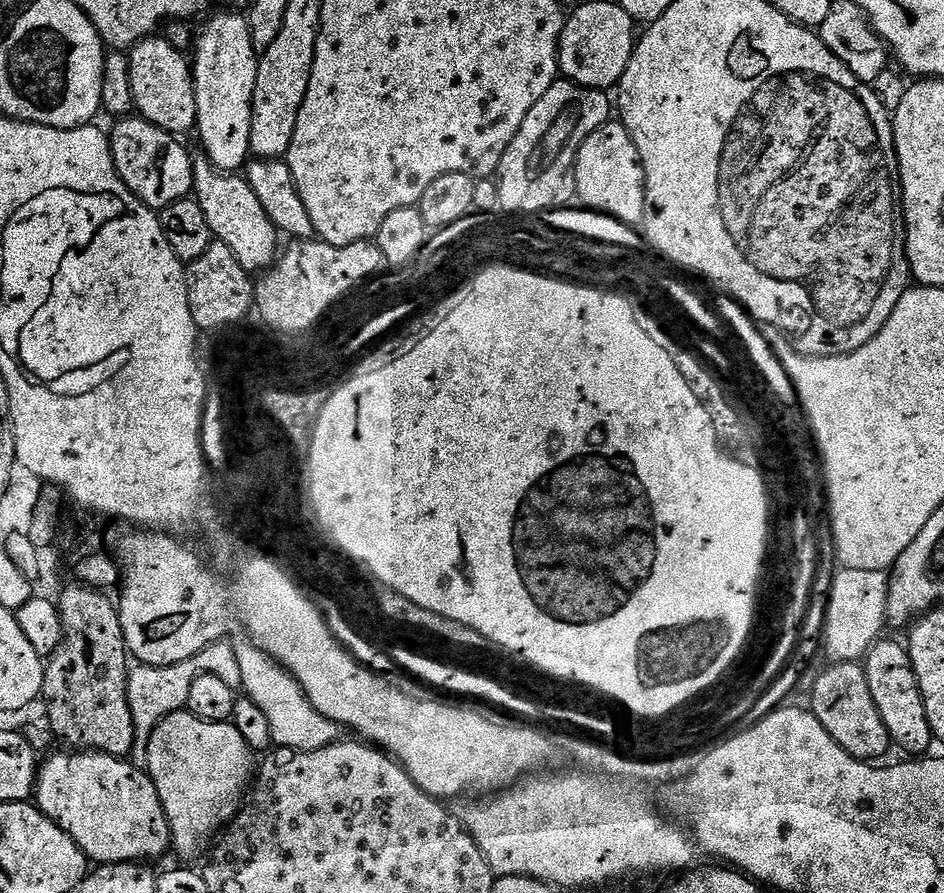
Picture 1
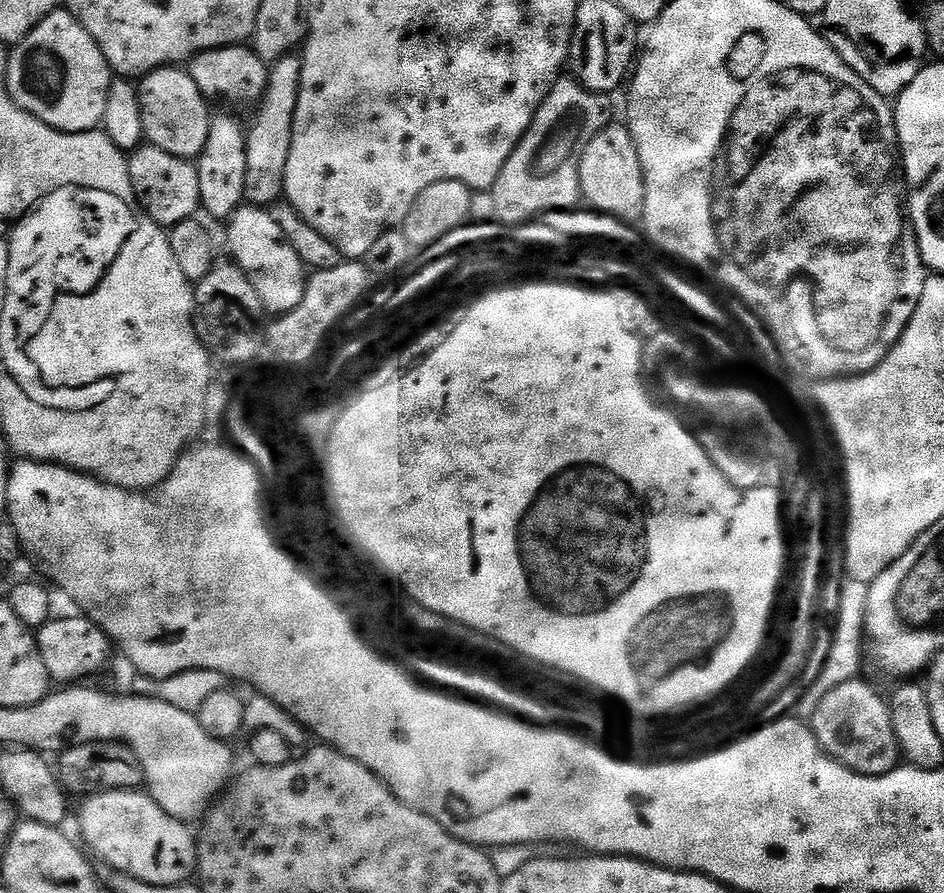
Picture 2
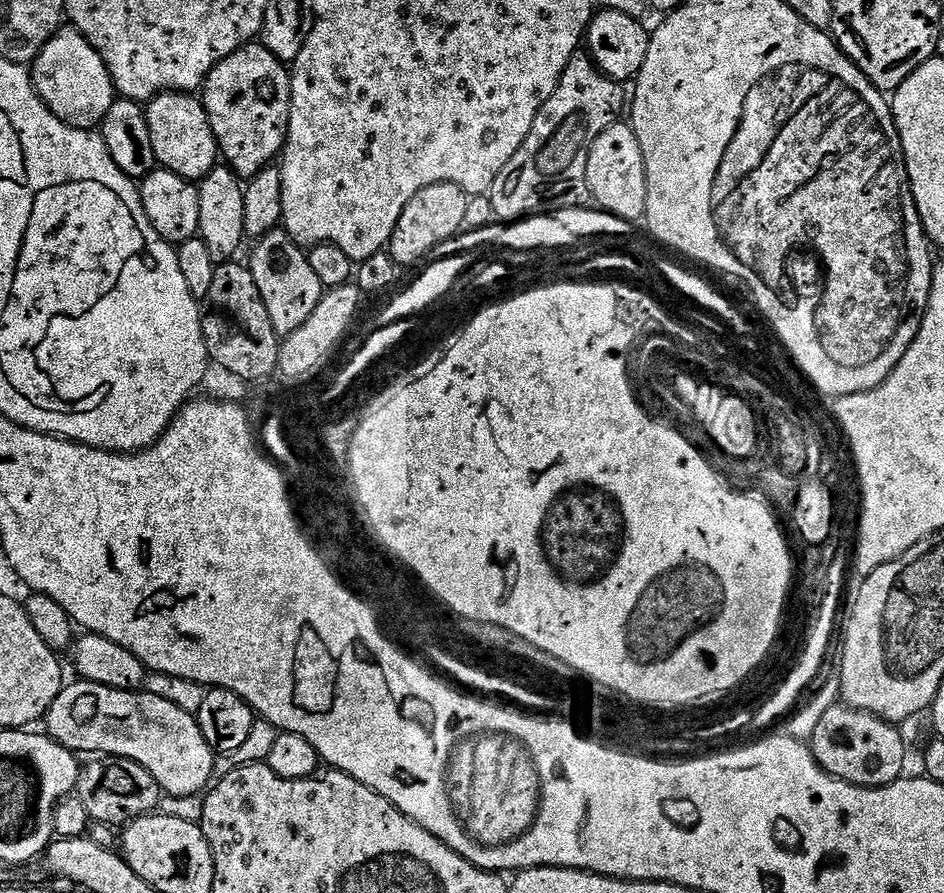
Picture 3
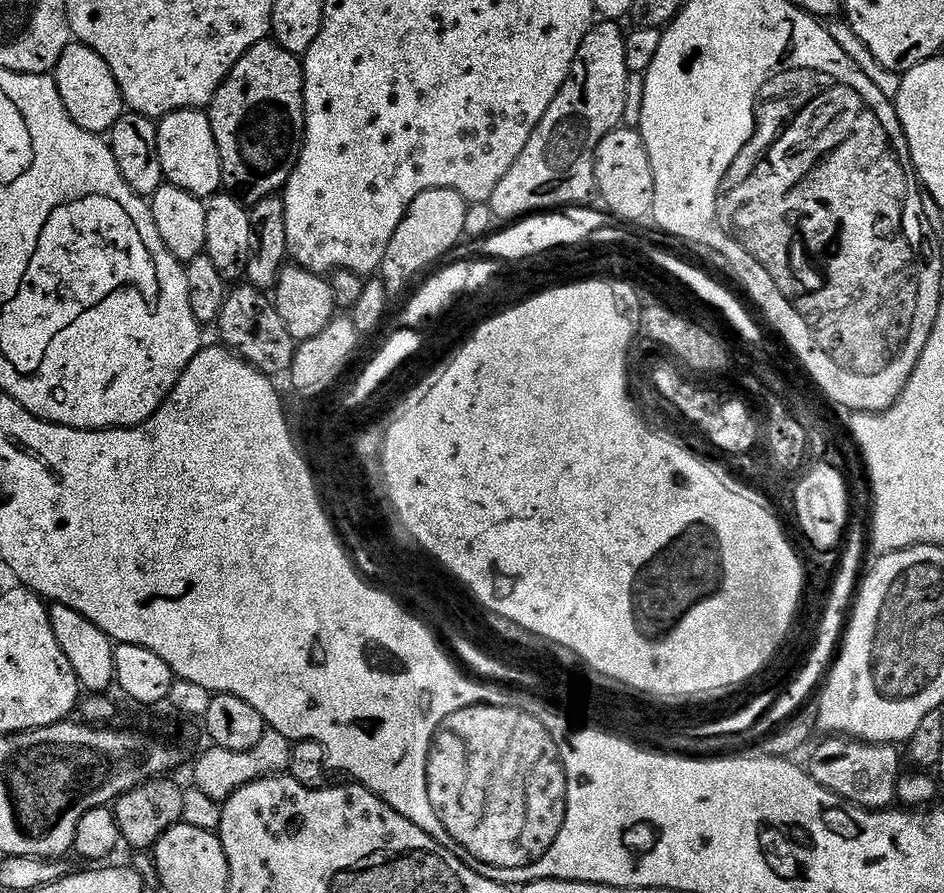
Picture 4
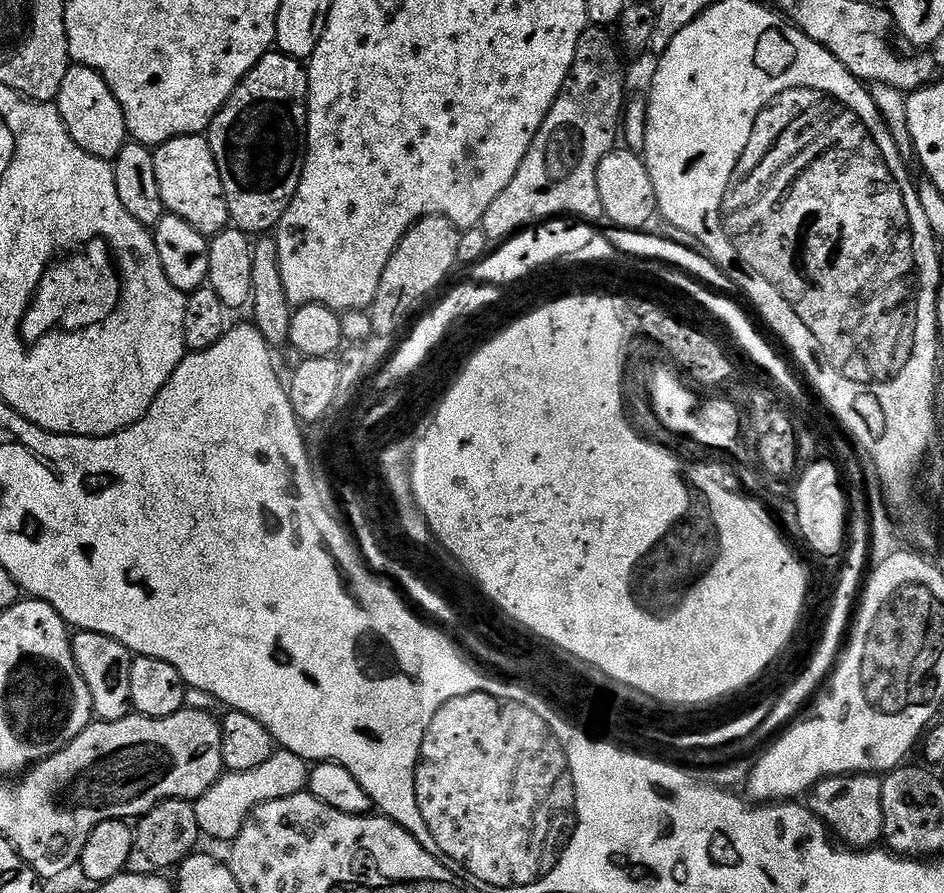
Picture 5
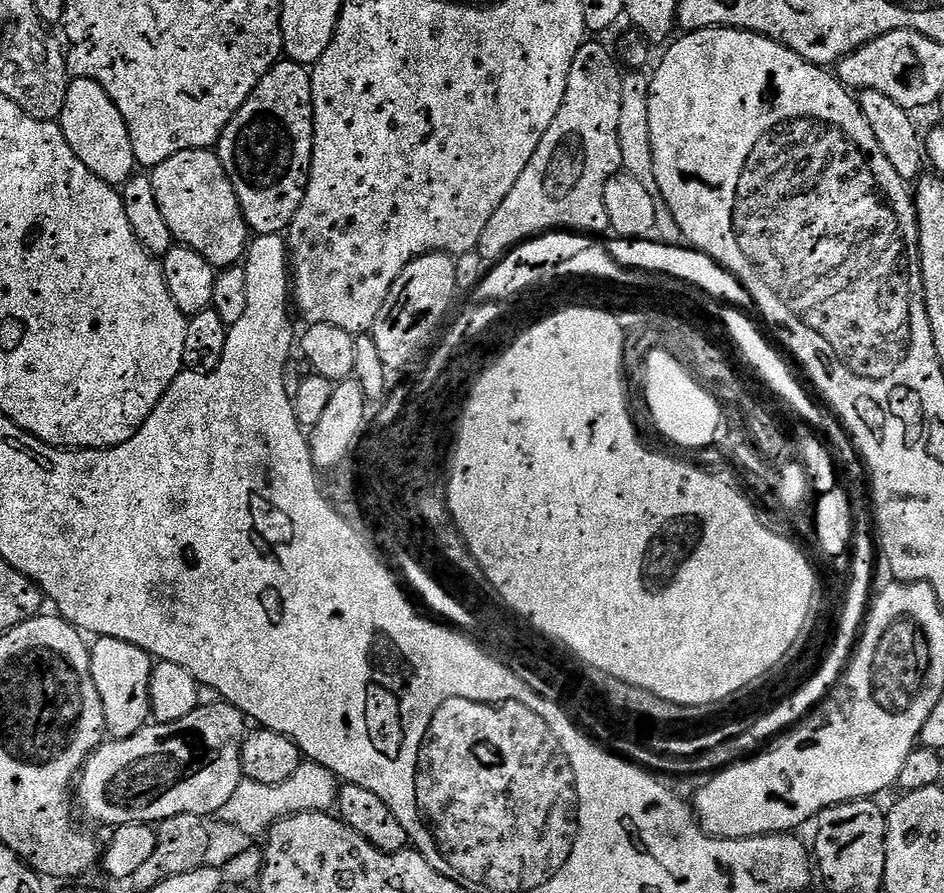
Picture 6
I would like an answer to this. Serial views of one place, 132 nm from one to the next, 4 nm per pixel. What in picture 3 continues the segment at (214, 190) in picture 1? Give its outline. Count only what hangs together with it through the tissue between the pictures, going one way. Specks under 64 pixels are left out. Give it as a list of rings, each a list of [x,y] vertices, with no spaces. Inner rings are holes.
[[[277,226],[271,232],[255,241],[256,249],[252,252],[250,267],[254,274],[254,282],[258,282],[258,290],[266,302],[266,310],[270,310],[270,322],[274,322],[276,335],[283,338],[289,336],[318,306],[326,291],[324,284],[314,274],[314,266],[310,266],[308,252],[299,244],[295,244],[290,234],[283,227]]]

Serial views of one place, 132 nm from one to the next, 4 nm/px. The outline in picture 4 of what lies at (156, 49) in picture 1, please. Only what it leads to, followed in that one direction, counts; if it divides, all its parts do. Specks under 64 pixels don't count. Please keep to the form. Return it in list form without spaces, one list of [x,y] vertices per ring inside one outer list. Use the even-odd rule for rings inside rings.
[[[188,108],[182,112],[171,112],[156,124],[156,149],[158,162],[164,171],[164,179],[175,188],[181,188],[197,200],[207,202],[221,191],[223,176],[222,162],[219,161],[218,146],[214,142],[214,130],[207,111]]]

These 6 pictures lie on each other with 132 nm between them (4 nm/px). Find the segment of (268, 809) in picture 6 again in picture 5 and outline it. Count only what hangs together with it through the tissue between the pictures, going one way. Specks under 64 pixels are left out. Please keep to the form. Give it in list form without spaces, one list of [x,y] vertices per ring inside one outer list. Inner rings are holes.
[[[283,750],[273,751],[262,766],[254,766],[254,770],[241,772],[225,771],[217,778],[214,786],[206,790],[195,800],[196,817],[201,833],[212,840],[231,842],[242,830],[246,818],[258,805],[274,802],[274,798],[290,798],[294,794],[305,791],[308,787],[309,761],[303,760],[298,754]]]

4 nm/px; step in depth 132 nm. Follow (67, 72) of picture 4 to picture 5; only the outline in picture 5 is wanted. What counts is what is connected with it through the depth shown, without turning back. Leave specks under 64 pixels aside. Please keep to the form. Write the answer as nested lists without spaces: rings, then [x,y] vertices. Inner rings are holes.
[[[81,64],[69,67],[66,78],[62,78],[62,90],[58,90],[54,103],[62,114],[62,122],[66,122],[70,138],[74,138],[74,142],[78,142],[86,154],[94,154],[94,158],[112,162],[125,144],[129,143],[122,106],[118,106],[118,98],[114,98],[102,74]]]

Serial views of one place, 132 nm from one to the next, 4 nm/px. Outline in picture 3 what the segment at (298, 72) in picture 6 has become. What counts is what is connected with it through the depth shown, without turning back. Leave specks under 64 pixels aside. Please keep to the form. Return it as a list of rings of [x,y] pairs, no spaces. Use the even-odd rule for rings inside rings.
[[[264,43],[243,44],[241,48],[234,50],[234,54],[218,62],[218,66],[214,66],[214,70],[210,70],[210,74],[204,79],[203,92],[202,103],[214,130],[219,155],[241,179],[253,179],[283,153],[292,109],[292,78],[285,61],[278,59]]]

